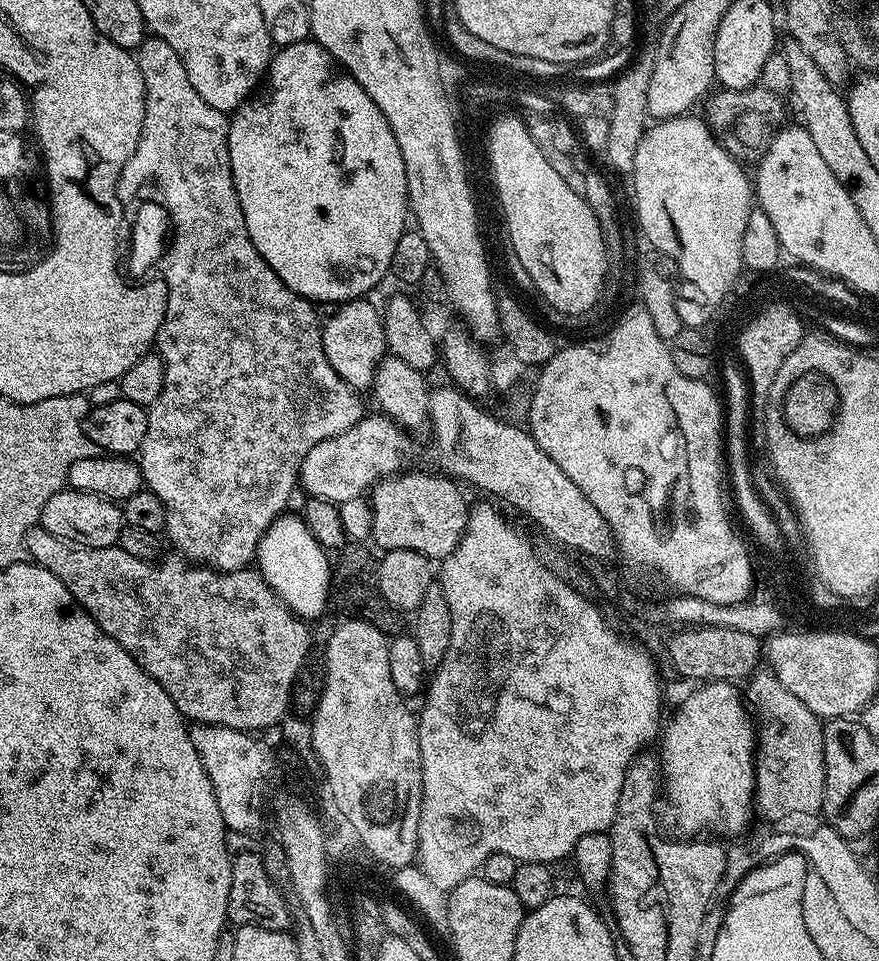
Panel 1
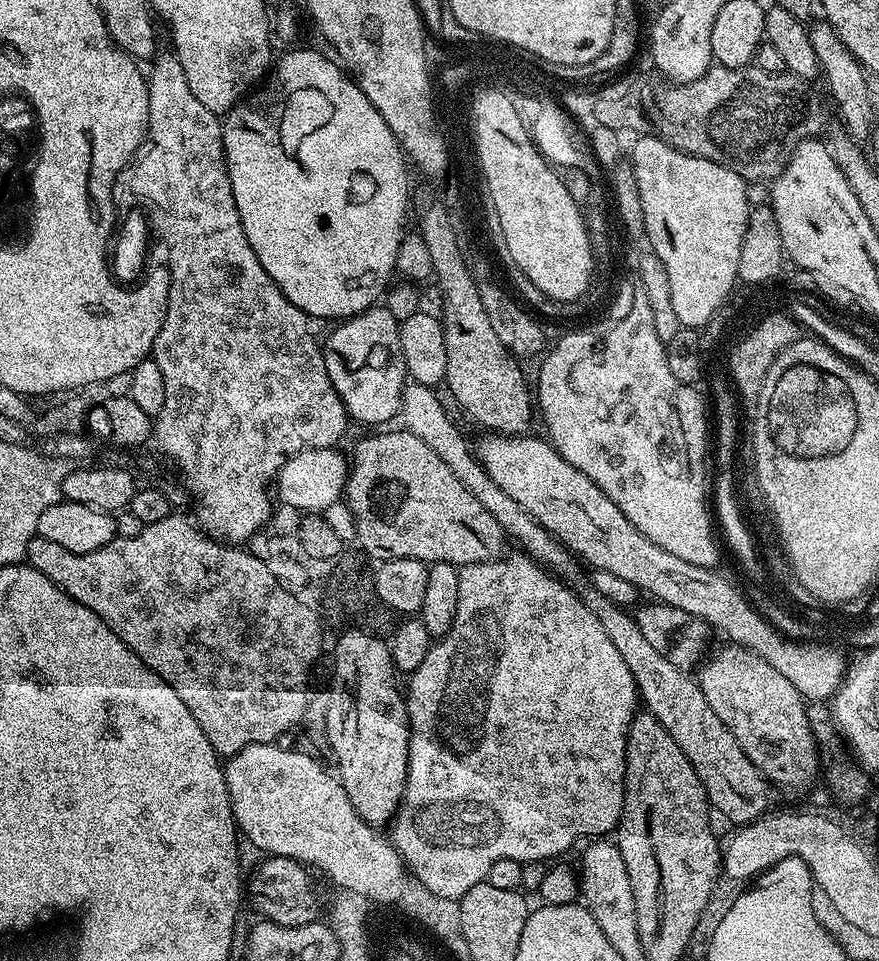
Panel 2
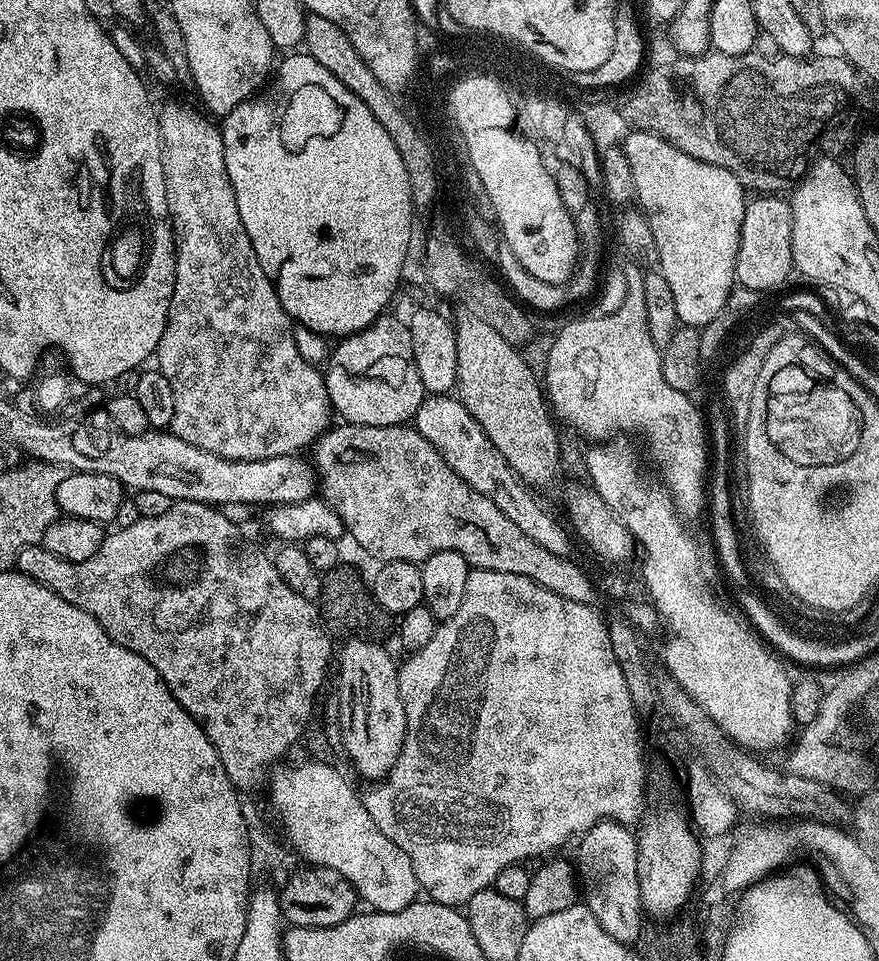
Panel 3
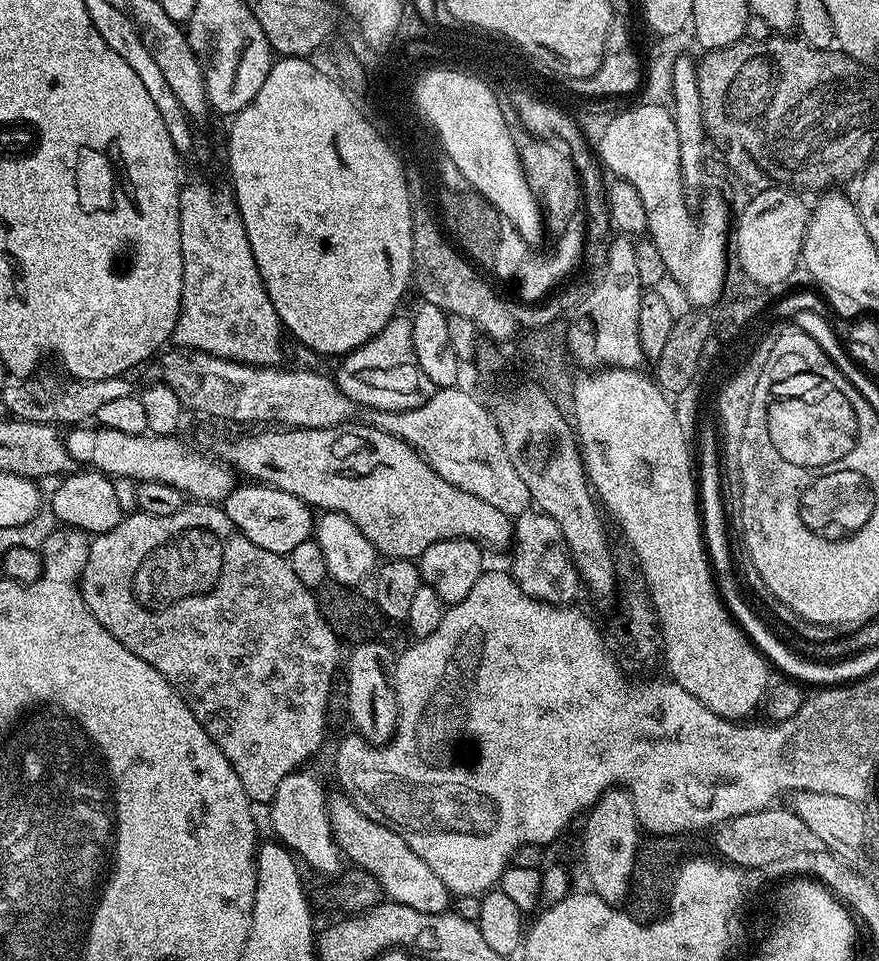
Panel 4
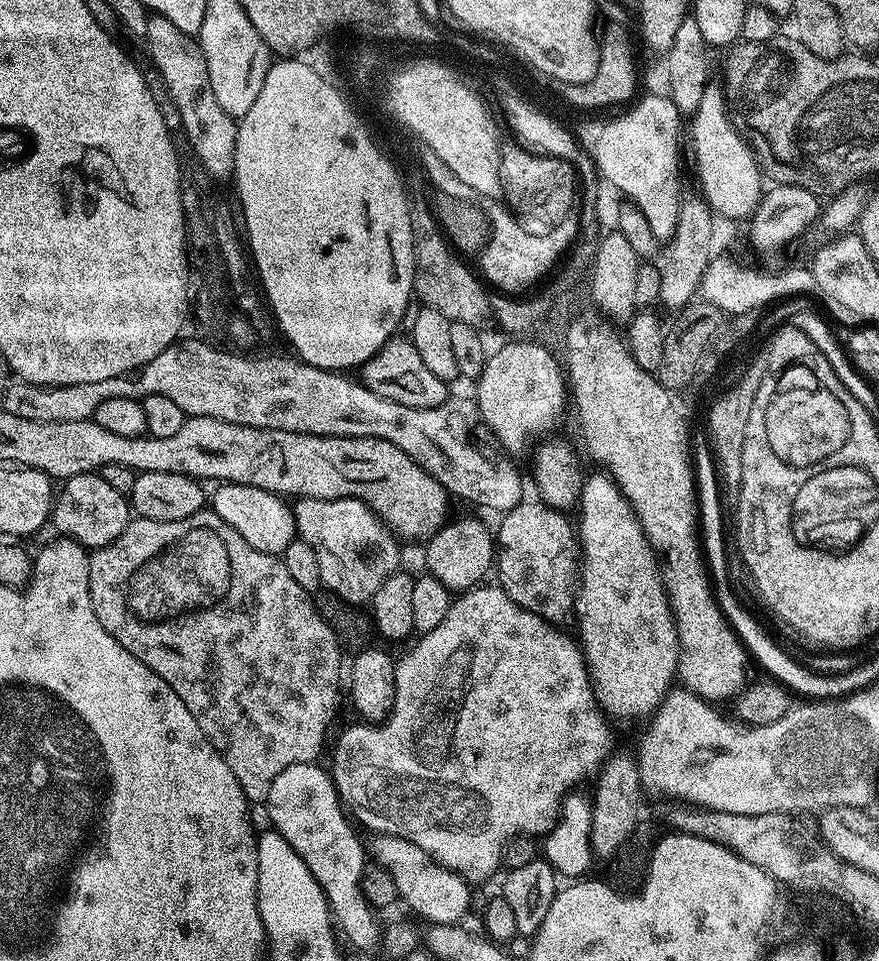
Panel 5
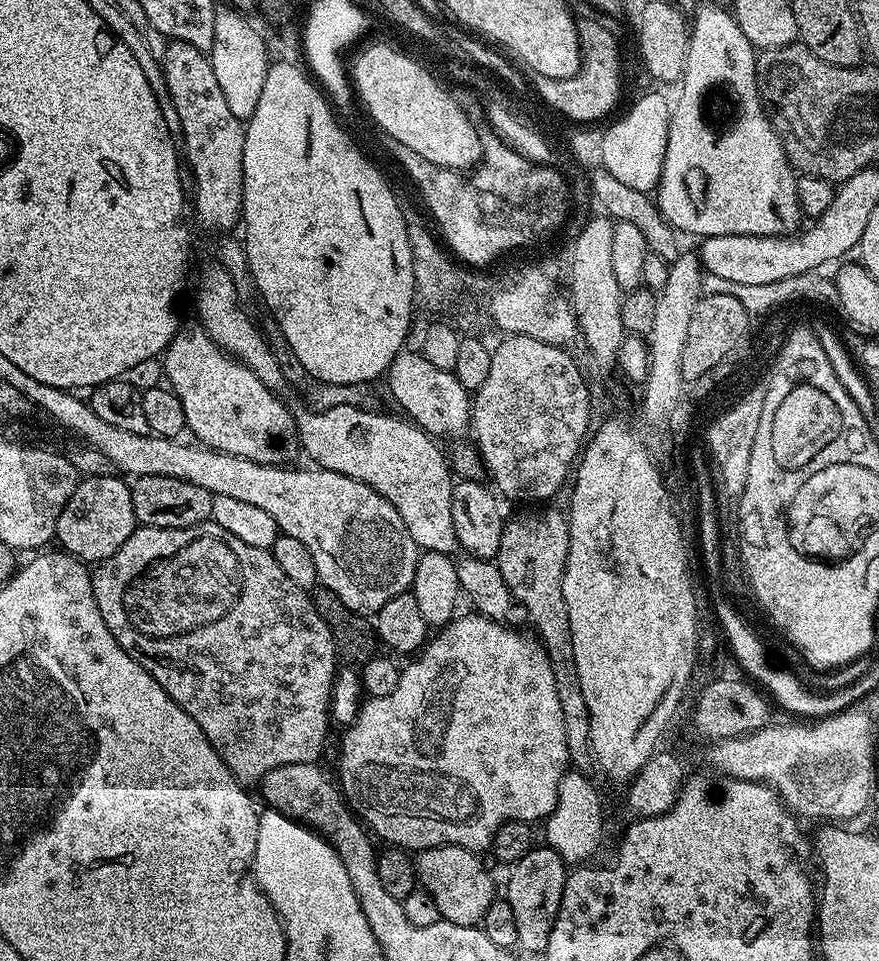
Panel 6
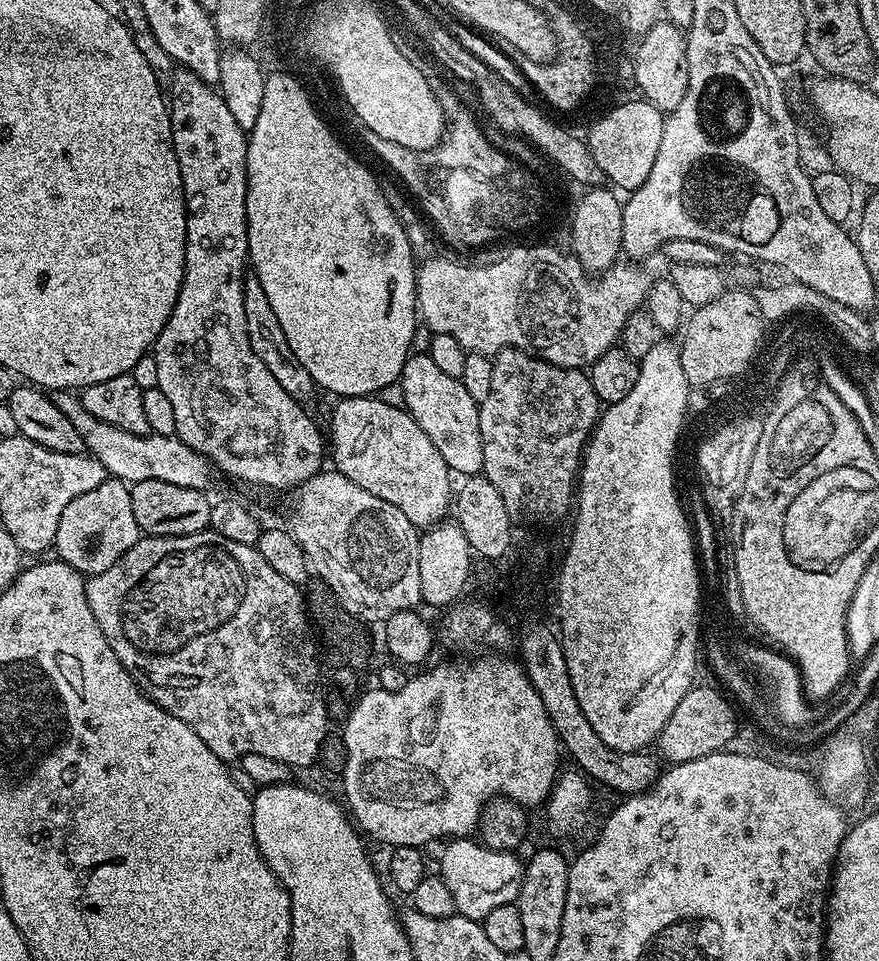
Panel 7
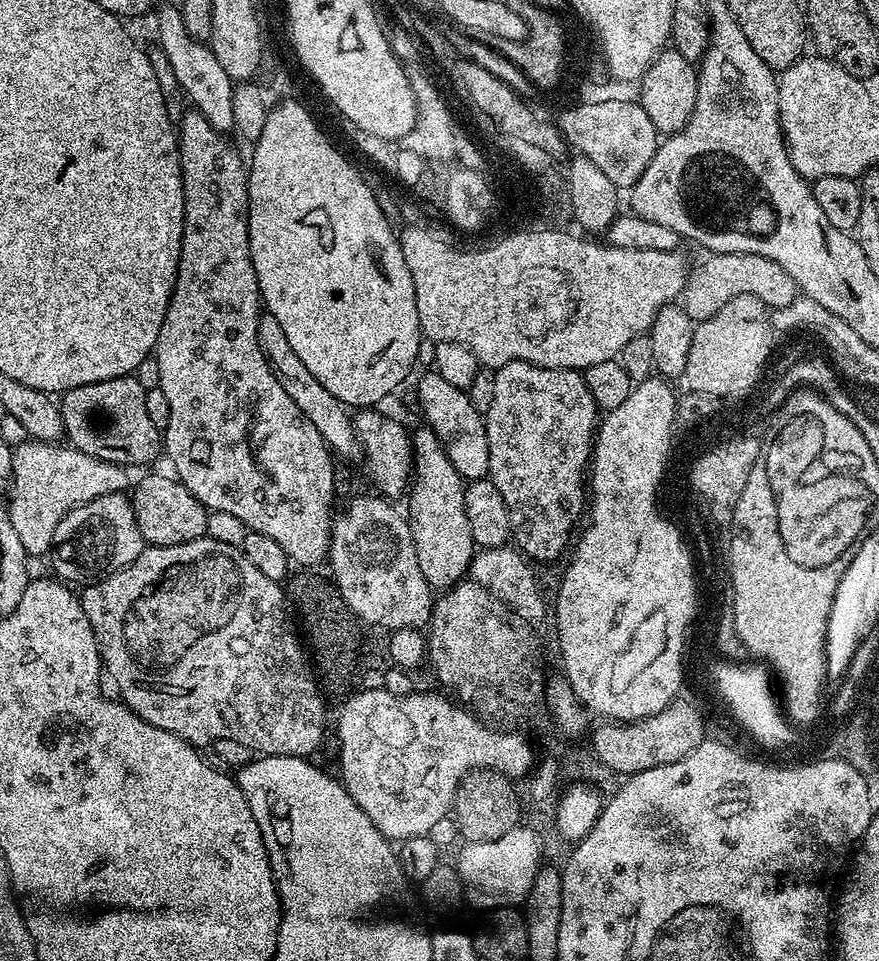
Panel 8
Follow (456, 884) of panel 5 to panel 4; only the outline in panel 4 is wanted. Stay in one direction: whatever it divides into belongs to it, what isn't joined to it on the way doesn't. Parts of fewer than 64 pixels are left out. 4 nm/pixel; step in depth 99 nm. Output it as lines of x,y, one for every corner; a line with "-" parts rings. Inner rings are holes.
337,794
330,800
330,815
332,818
332,833
336,844
349,861
353,860
356,868
366,870
378,878
378,886
384,891
385,897
393,904
410,906
414,910
422,910
426,914
438,914
449,911
450,893
448,887
386,826
374,822
374,818
366,818
358,806
343,794

